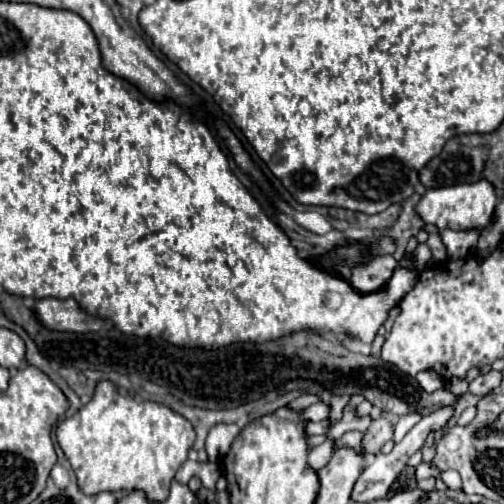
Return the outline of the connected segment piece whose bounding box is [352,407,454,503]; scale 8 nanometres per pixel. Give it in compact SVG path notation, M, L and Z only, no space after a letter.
M444 407L442 411L436 411L436 413L428 415L428 417L422 417L422 421L420 421L414 429L410 429L408 435L406 435L400 443L396 443L394 449L392 449L388 455L384 455L384 453L372 455L372 457L366 461L366 467L364 467L360 479L358 479L356 485L354 485L352 501L358 501L358 503L370 503L370 501L384 499L384 497L388 495L388 489L390 489L390 485L394 483L394 479L396 479L396 477L400 475L400 471L406 467L408 459L410 459L410 457L424 445L424 441L426 441L426 437L430 435L430 431L438 431L438 429L446 427L448 419L452 417L452 411L454 411L454 407Z

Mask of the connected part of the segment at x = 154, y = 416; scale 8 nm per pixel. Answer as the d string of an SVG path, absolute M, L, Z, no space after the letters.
M106 379L98 381L92 399L72 417L60 421L56 429L58 445L86 495L140 489L154 501L166 499L170 481L186 461L194 437L192 423L180 413L156 401L136 403L134 397L120 395L118 387Z

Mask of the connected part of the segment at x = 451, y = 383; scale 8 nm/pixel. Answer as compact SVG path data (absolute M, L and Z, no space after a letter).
M452 377L452 379L446 381L446 387L456 395L464 395L468 391L468 381L460 379L460 377Z

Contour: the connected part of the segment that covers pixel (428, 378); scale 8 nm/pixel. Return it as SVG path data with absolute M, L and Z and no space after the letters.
M420 371L420 373L416 375L416 379L418 379L420 387L422 387L424 391L428 391L428 393L444 387L444 379L442 379L436 371Z

